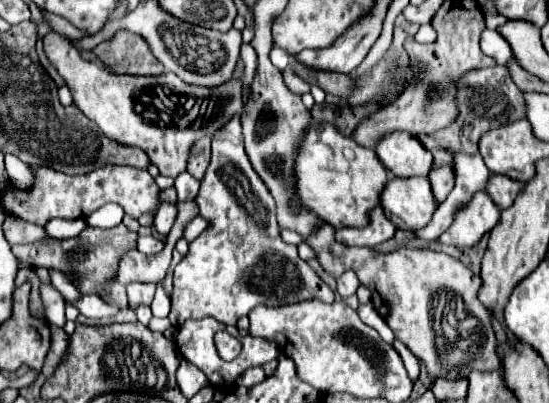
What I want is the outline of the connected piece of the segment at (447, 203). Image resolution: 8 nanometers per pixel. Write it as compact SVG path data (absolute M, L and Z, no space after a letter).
M455 153L453 165L455 165L455 187L435 211L431 225L415 233L417 237L437 239L451 225L451 221L455 221L455 211L465 207L477 191L485 191L491 171L487 169L487 165L479 155Z

